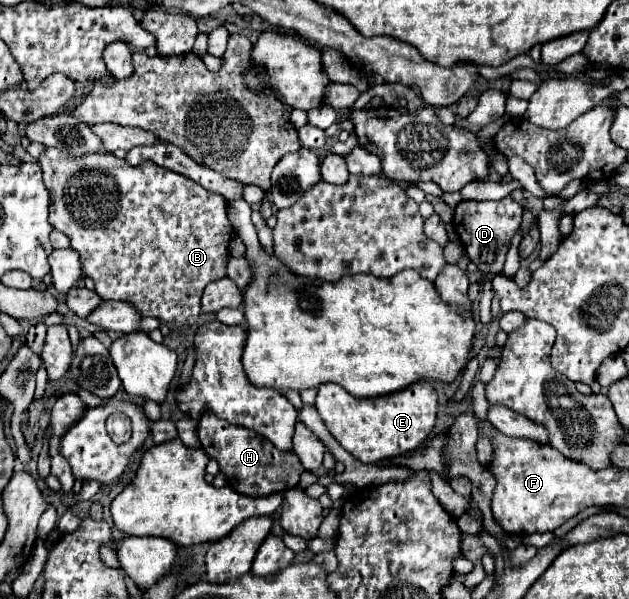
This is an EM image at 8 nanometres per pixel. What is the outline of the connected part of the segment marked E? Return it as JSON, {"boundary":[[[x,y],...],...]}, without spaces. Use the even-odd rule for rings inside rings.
{"boundary":[[[429,381],[409,385],[405,391],[397,391],[385,397],[357,399],[335,383],[319,387],[315,407],[337,443],[355,455],[363,463],[379,463],[389,457],[413,451],[427,439],[435,425],[437,415],[437,393]]]}

